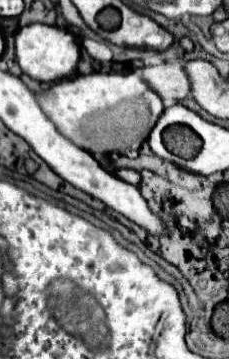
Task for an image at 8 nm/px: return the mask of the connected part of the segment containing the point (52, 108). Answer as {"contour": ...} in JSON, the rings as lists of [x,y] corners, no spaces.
{"contour":[[[139,71],[133,73],[91,73],[91,75],[77,75],[73,79],[61,79],[53,83],[49,91],[35,95],[43,113],[53,119],[55,127],[61,135],[71,139],[75,145],[93,151],[93,153],[125,153],[125,151],[139,151],[139,147],[147,141],[149,131],[155,127],[157,119],[163,113],[161,97],[141,79]]]}

